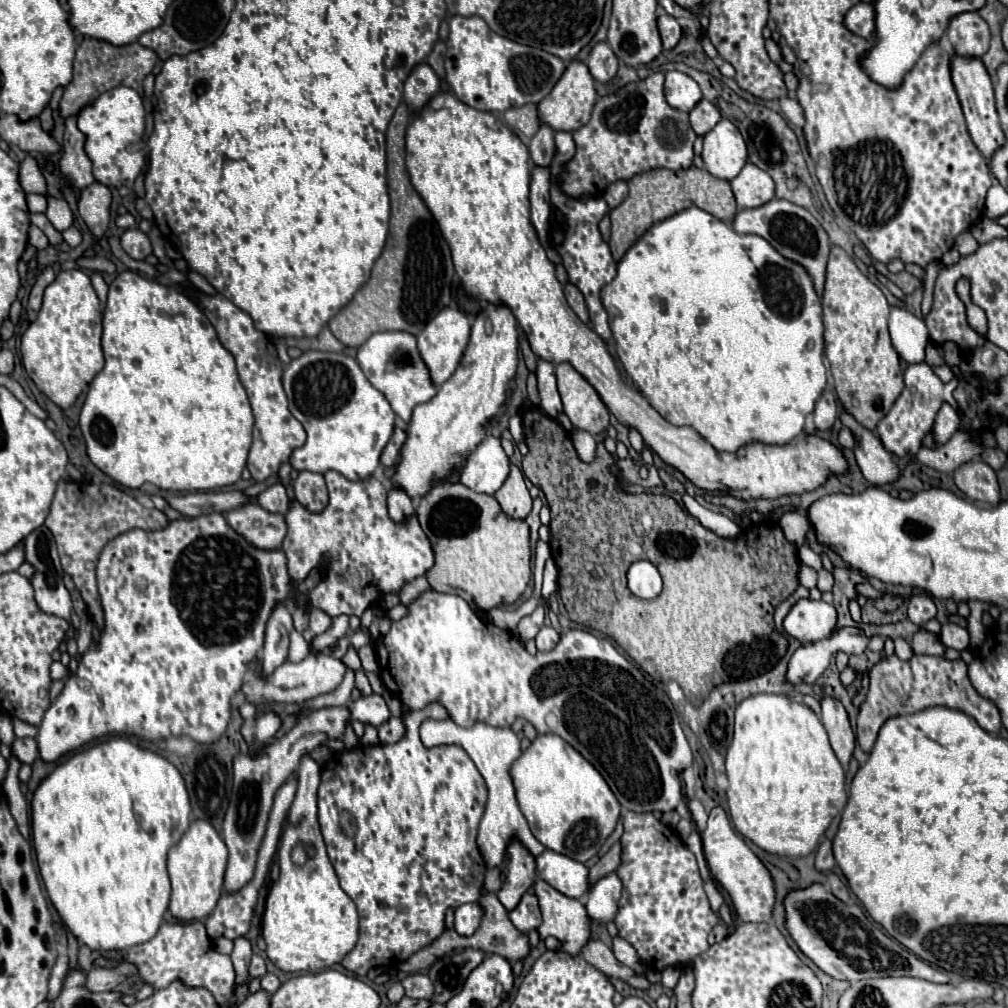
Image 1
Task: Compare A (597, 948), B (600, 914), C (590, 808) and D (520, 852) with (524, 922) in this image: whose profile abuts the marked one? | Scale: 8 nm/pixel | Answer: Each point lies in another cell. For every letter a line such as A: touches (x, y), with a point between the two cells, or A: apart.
A: apart
B: apart
C: apart
D: touches (519, 902)

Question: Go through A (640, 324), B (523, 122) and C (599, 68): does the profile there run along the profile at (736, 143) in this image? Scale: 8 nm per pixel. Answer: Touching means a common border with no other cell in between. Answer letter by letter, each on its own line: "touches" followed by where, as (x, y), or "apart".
A: apart
B: apart
C: apart

